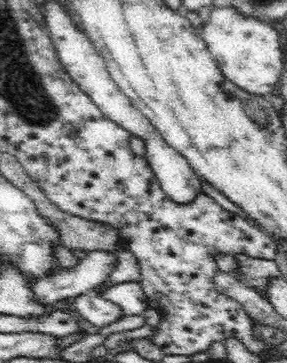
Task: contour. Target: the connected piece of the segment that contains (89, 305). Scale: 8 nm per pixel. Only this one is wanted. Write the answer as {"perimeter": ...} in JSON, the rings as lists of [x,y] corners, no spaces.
{"perimeter":[[[80,294],[73,298],[72,307],[81,318],[85,318],[98,328],[108,326],[123,316],[120,306],[100,294]]]}

